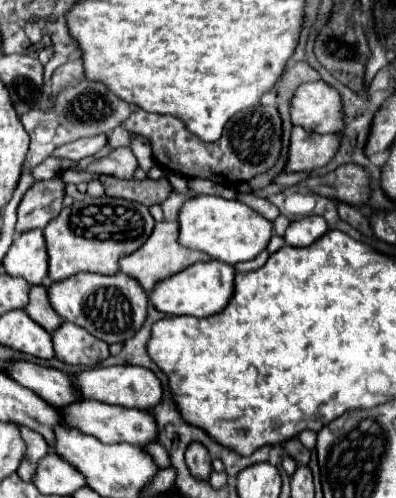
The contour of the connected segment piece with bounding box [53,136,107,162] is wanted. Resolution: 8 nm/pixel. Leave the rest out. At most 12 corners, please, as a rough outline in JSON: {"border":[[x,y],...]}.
{"border":[[107,136],[81,138],[57,148],[53,156],[79,162],[95,156]]}

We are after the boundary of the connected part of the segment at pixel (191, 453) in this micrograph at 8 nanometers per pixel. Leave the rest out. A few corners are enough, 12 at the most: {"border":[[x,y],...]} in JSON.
{"border":[[199,442],[189,444],[185,462],[193,478],[209,480],[211,456]]}

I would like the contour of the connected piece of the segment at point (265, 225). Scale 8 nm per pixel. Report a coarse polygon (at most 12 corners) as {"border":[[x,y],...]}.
{"border":[[195,196],[179,242],[225,264],[253,260],[273,222],[239,200]]}

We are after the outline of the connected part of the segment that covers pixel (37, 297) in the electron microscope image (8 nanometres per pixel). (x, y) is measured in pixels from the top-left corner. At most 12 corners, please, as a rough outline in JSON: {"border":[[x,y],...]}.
{"border":[[31,286],[25,312],[47,332],[63,318],[51,308],[45,286]]}

